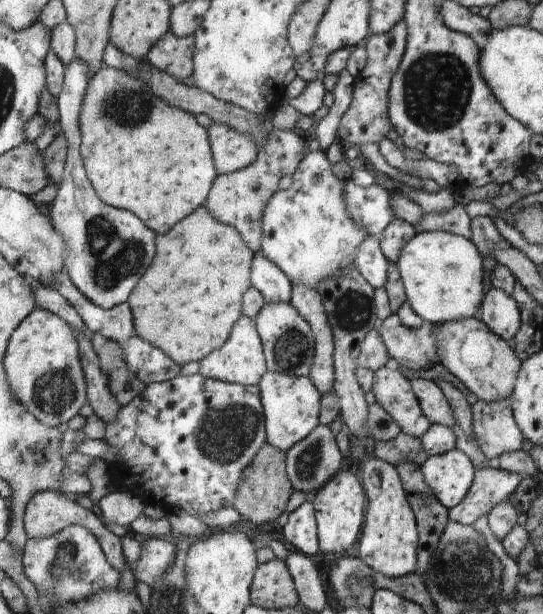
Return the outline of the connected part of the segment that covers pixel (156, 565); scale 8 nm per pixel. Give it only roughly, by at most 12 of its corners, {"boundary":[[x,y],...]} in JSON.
{"boundary":[[166,538],[142,543],[134,575],[149,587],[172,562]]}

